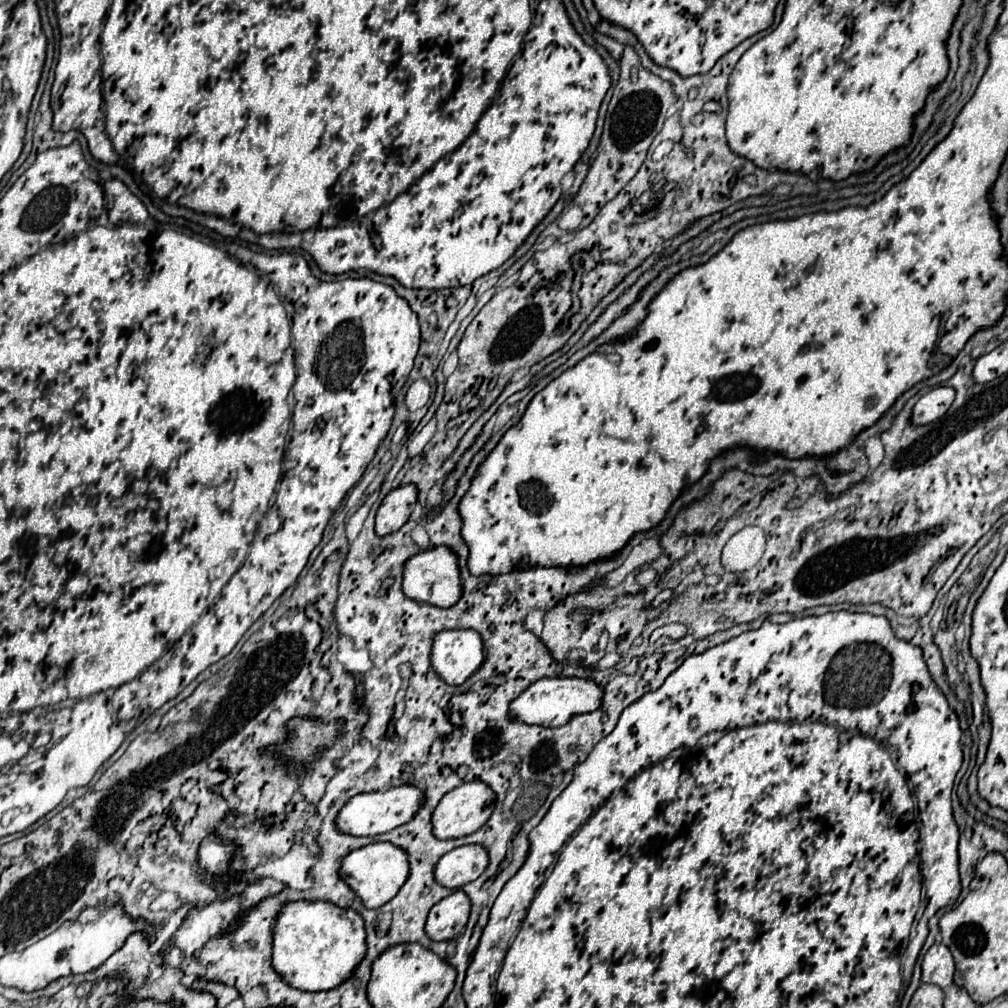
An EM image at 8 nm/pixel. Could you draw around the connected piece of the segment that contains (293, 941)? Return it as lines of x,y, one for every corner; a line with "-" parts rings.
293,902
287,904
275,920
273,928
273,968
283,976
285,982
299,990
333,990
353,976
355,966
367,954
365,920
353,908
341,908
329,902

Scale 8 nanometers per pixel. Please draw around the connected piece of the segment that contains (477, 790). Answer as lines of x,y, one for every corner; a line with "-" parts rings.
479,780
465,782
461,786
457,786
453,792
445,794
441,804
435,808
433,834
441,840
469,836
469,834
477,832
489,820
489,816
493,814
493,804
495,804
495,792
485,782
479,782

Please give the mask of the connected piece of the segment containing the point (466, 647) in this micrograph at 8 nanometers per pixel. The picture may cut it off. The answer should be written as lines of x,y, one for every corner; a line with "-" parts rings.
445,630
435,636
431,664
451,686
463,684
485,662
481,634
475,630

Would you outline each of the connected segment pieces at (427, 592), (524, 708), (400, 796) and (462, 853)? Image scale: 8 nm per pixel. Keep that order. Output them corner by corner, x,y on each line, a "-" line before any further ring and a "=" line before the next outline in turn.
437,546
437,548
431,548
427,552
419,552
411,560
407,560
403,592
405,592
405,596
409,596
417,602
427,602
427,604
433,604
439,608
455,606
463,594
457,554
447,546
=
541,678
531,684
517,700
511,704
511,716
527,724
539,724
547,728
557,728
567,724
577,714
589,714
601,708
603,688
593,678
=
403,784
397,788
389,788
385,792
371,792
371,794
361,794
355,796
351,802
343,806
339,812
339,828
341,832
353,834
353,836
377,836
385,834
409,820
415,818
415,814
423,808
425,804
425,790
421,790
415,784
=
481,844
459,846
447,852
435,866
435,878
441,886
461,888
477,880
489,866
489,852

